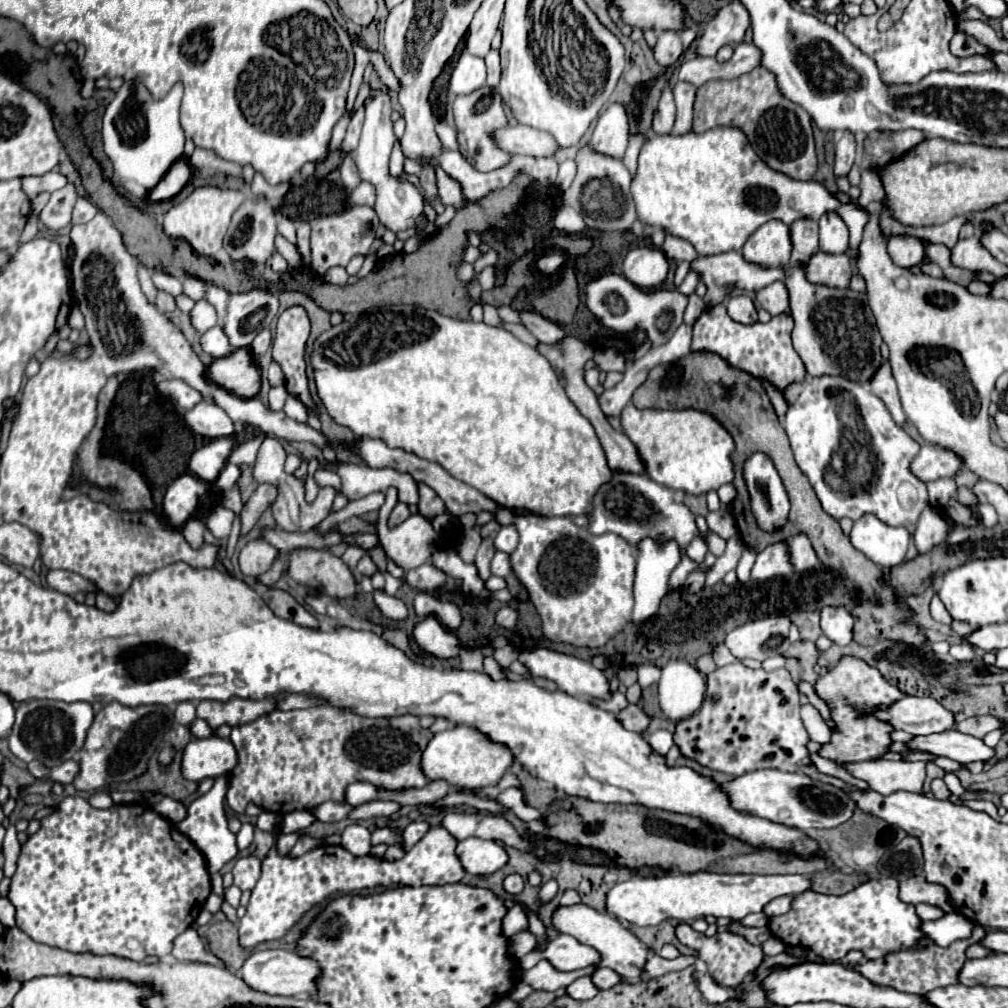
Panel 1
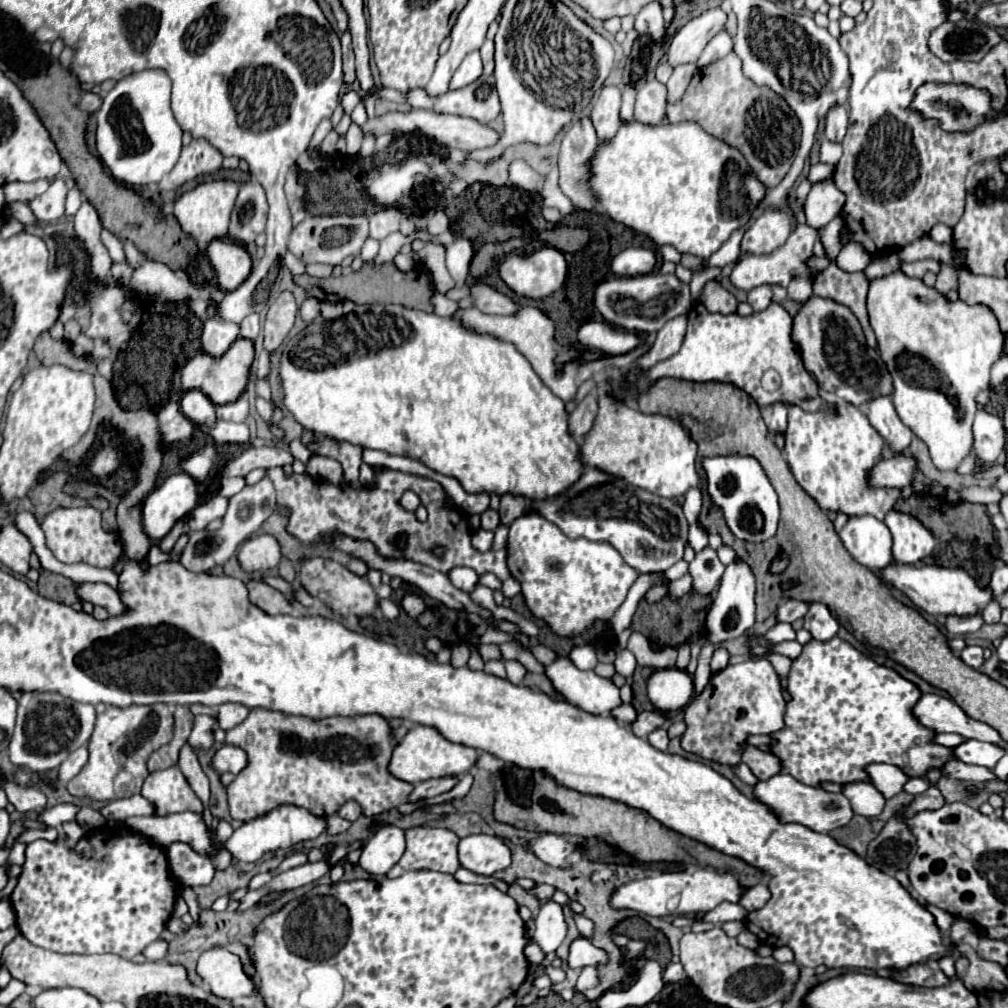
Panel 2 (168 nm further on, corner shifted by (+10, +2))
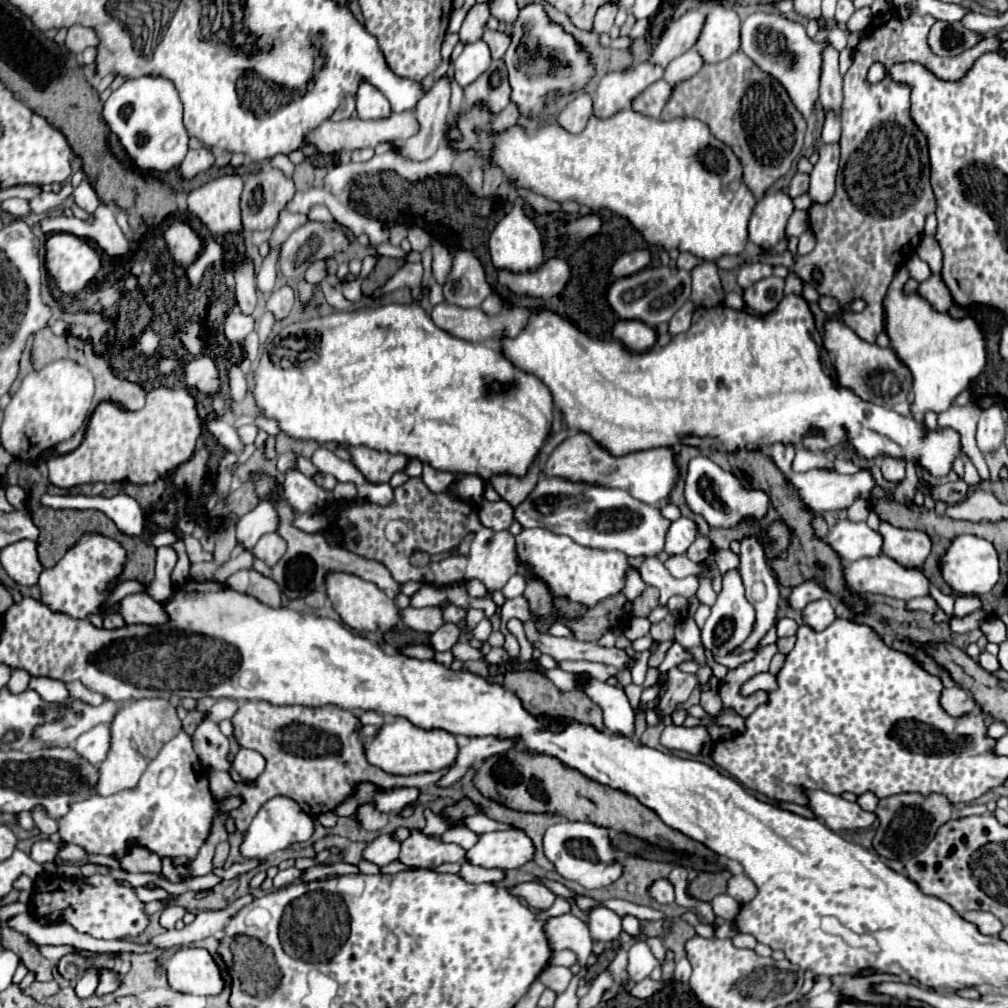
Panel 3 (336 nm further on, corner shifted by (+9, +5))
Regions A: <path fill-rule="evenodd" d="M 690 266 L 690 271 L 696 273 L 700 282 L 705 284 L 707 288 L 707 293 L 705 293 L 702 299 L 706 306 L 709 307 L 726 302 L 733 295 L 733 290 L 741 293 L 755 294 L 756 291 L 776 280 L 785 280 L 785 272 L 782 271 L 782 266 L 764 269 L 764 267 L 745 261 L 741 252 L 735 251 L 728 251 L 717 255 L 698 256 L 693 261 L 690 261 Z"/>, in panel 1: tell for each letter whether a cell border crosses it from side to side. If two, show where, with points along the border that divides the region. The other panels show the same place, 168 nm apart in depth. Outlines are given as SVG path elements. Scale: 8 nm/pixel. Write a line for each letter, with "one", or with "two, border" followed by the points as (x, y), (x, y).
A: one

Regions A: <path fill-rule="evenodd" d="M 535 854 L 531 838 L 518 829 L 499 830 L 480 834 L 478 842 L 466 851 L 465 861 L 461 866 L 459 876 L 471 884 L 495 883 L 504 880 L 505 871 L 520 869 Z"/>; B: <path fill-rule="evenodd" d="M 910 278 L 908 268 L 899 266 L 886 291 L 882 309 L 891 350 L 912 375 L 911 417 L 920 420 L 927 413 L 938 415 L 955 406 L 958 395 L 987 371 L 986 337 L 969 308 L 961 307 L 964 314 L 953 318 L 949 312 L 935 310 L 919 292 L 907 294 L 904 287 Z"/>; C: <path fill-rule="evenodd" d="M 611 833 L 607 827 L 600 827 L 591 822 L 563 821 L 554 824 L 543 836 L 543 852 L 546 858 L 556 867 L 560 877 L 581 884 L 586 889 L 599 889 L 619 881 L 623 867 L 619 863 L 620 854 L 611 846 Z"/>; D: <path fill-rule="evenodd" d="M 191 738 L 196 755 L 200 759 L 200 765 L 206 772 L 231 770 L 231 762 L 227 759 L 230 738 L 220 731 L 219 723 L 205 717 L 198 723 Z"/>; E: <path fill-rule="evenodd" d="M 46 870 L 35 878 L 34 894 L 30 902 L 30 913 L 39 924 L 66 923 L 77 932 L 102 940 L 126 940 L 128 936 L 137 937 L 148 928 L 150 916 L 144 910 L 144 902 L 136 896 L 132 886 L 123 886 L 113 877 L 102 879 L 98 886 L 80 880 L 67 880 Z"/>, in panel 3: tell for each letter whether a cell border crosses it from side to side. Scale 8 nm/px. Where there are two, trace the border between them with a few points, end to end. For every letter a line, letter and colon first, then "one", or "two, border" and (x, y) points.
A: two, border (464, 862), (467, 861), (474, 865), (488, 868), (499, 868), (504, 871)
B: one
C: one
D: one
E: one

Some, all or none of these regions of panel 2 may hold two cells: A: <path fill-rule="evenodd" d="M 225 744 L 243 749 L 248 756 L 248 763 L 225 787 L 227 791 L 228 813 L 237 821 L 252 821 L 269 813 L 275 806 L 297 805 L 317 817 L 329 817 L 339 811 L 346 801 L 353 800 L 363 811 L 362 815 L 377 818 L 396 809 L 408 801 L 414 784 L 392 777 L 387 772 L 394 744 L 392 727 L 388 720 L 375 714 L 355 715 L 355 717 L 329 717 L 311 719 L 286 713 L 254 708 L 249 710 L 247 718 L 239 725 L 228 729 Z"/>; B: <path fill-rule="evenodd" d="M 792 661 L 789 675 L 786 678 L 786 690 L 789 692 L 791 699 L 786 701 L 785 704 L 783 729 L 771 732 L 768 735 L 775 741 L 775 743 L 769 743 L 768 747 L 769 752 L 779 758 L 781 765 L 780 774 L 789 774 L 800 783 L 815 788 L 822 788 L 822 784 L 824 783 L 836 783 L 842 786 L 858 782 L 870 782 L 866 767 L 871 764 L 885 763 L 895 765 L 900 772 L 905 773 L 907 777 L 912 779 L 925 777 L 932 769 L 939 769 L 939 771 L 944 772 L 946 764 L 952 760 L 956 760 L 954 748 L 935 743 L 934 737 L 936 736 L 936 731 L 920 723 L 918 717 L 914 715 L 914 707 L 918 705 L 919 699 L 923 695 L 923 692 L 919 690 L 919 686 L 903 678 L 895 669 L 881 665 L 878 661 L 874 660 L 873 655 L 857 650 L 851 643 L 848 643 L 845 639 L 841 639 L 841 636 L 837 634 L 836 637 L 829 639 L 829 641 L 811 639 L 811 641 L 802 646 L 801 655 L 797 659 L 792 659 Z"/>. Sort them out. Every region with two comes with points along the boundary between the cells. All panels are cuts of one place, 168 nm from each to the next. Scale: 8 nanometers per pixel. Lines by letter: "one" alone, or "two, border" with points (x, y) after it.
A: one
B: one

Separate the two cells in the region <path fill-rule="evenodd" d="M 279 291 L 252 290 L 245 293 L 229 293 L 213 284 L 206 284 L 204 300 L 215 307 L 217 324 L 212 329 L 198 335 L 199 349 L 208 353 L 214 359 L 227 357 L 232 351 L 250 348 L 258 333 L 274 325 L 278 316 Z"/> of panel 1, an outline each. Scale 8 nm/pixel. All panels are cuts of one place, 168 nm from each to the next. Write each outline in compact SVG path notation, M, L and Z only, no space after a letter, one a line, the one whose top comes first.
M206 284L204 300L215 307L217 324L225 332L232 350L250 348L258 333L274 325L278 316L279 291L252 290L245 293L229 293L213 284Z
M218 324L205 331L205 333L198 335L198 341L199 349L208 353L214 359L227 357L233 351L225 332L221 330L221 327L218 327Z

